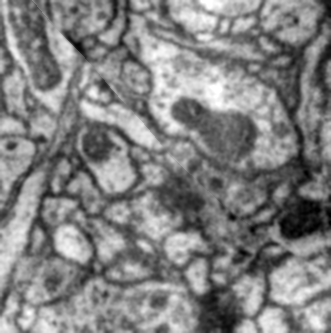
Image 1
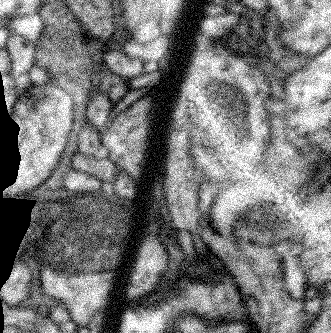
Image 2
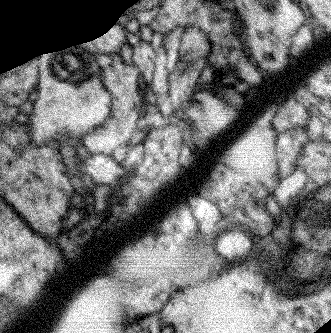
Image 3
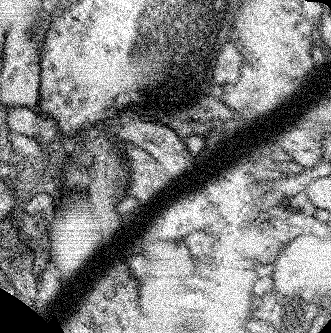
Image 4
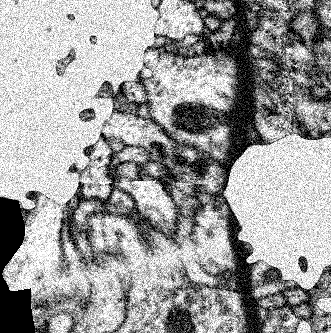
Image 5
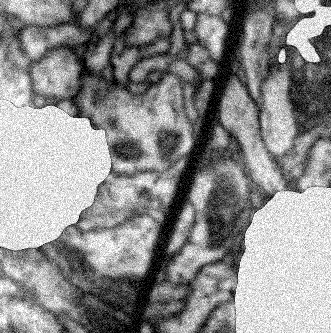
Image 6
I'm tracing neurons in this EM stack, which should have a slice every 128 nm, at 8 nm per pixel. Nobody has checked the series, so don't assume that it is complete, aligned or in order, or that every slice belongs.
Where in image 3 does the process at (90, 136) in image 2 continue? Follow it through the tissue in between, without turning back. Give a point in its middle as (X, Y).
(290, 115)

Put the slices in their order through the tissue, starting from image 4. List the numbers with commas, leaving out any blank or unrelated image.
4, 2, 3, 1, 5, 6

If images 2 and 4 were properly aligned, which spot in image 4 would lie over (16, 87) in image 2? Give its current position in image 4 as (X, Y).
(323, 46)

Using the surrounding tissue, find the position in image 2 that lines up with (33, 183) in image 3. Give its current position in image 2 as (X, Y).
(321, 14)

